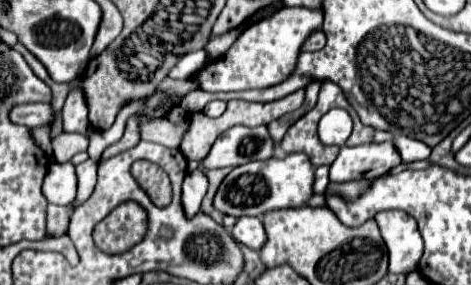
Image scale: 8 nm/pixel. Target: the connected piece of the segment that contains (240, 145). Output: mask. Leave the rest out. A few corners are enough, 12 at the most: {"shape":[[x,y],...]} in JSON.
{"shape":[[233,126],[215,140],[205,168],[235,168],[275,154],[267,126]]}

